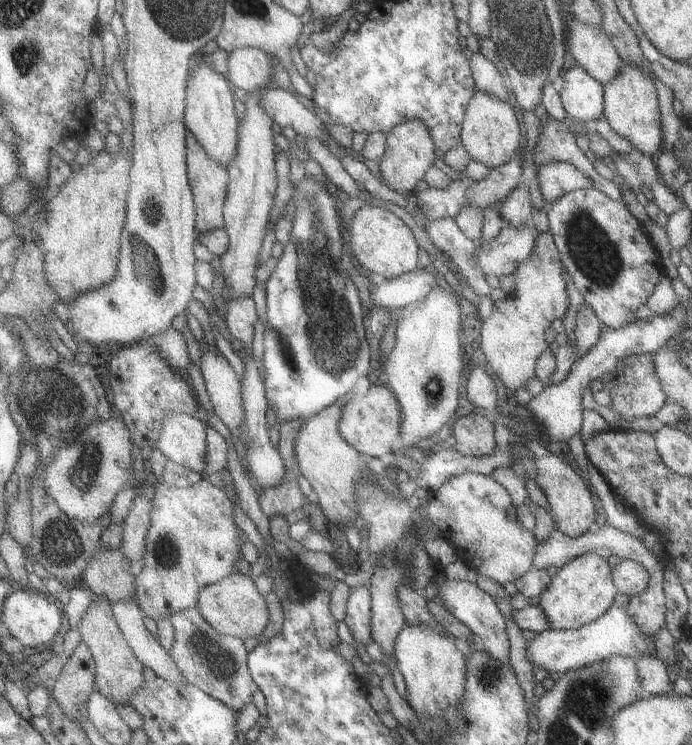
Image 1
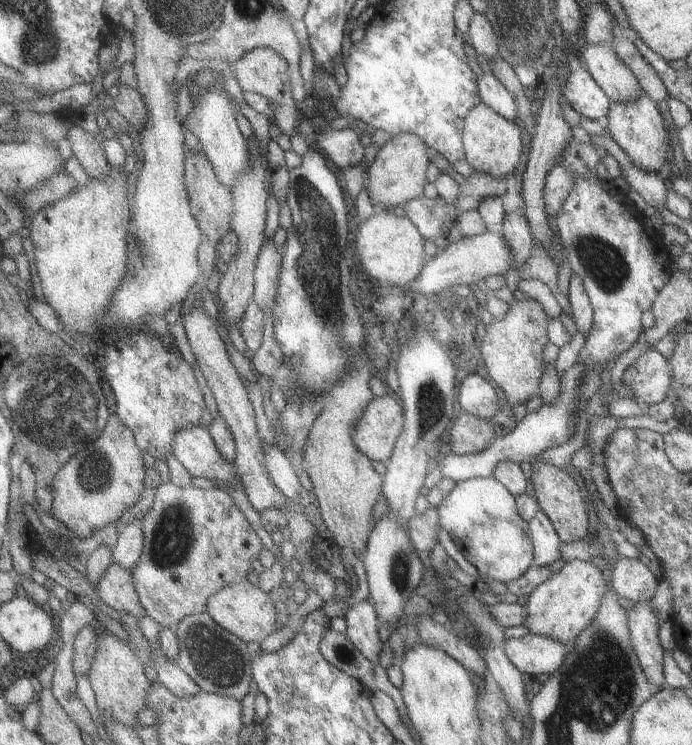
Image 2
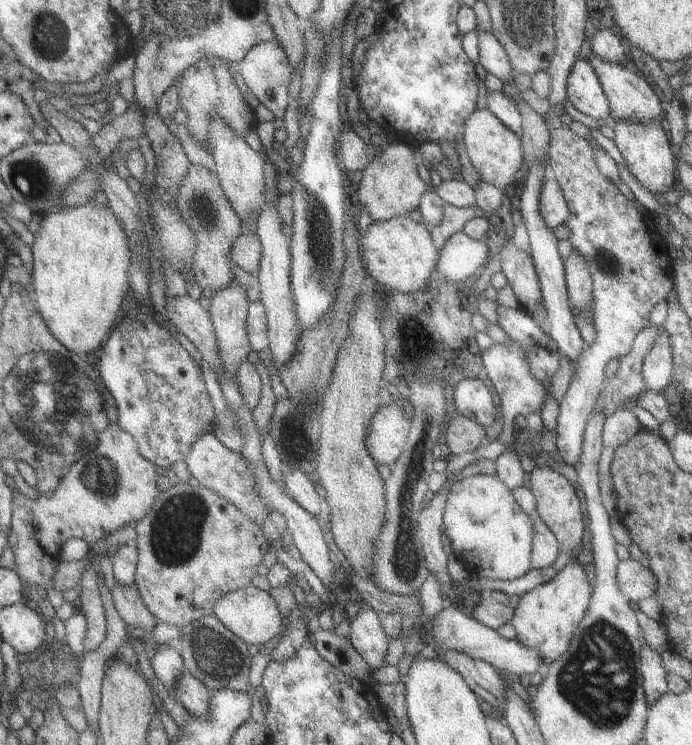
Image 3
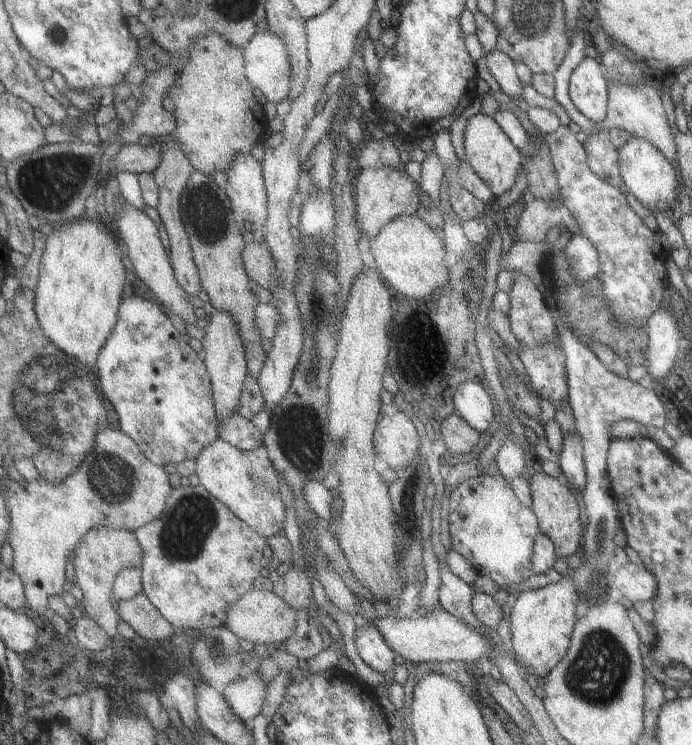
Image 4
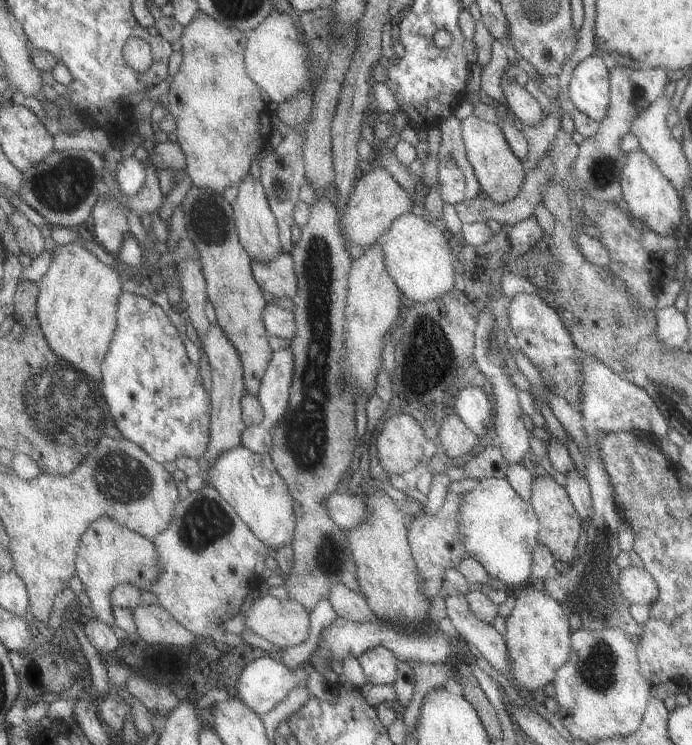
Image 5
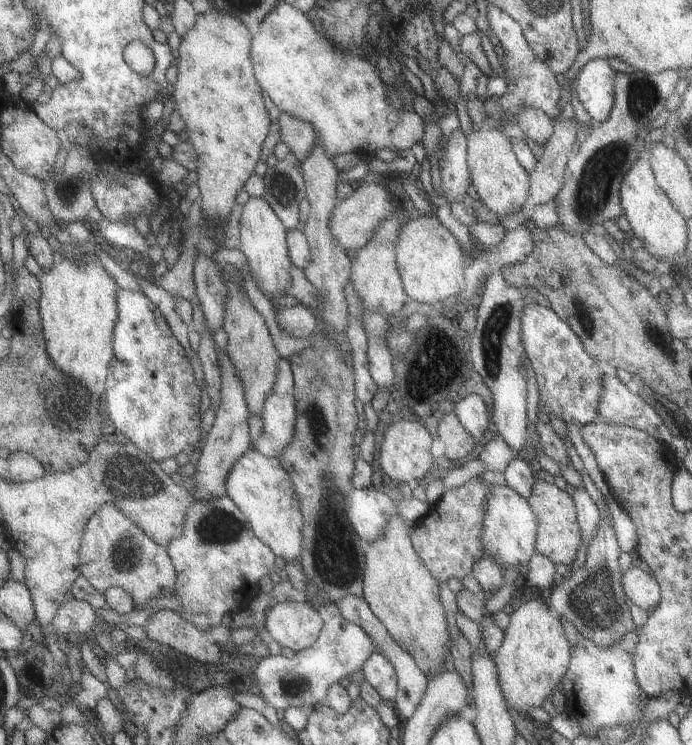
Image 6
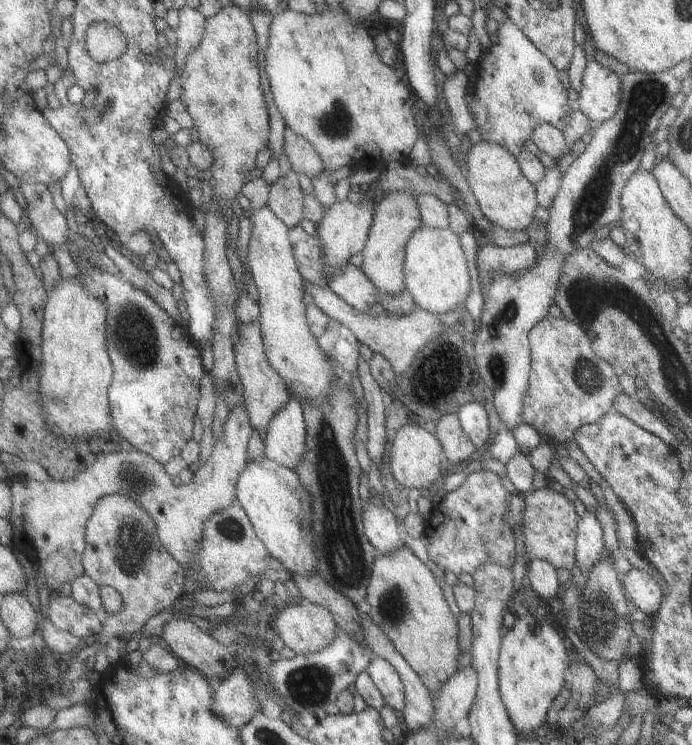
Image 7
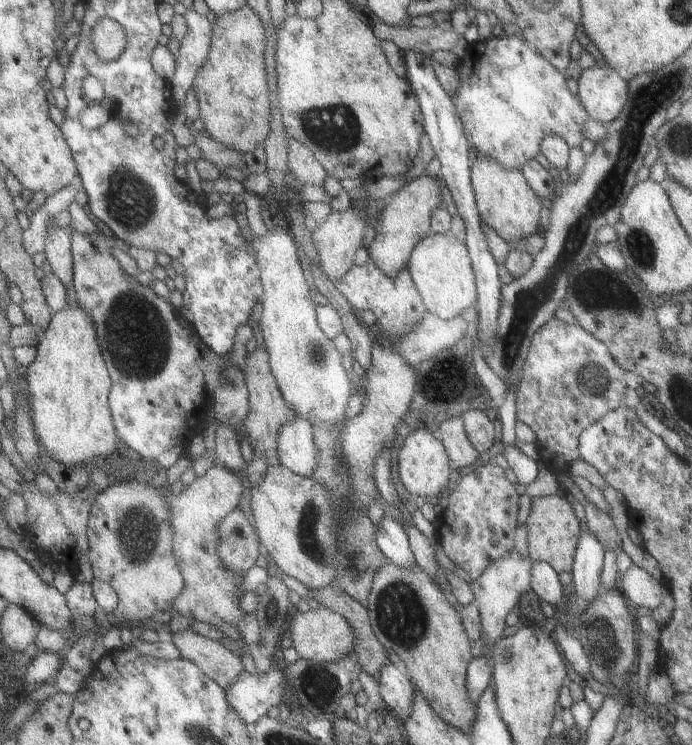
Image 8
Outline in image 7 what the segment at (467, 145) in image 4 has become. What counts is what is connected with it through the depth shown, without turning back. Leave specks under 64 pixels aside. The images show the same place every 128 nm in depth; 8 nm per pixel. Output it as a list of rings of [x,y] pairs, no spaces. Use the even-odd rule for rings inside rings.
[[[481,140],[478,144],[472,145],[466,154],[466,182],[472,195],[474,203],[478,204],[482,215],[492,224],[508,231],[523,231],[535,218],[537,199],[535,186],[532,185],[526,176],[522,174],[517,158],[514,157],[504,146],[496,142]]]

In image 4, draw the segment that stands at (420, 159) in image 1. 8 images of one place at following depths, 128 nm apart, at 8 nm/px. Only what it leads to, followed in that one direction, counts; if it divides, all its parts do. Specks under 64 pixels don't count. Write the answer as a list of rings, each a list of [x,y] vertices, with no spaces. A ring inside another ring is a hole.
[[[392,166],[370,167],[359,170],[355,183],[355,197],[358,209],[358,226],[371,238],[382,234],[382,230],[402,215],[414,215],[420,208],[418,184],[403,168],[396,170]]]

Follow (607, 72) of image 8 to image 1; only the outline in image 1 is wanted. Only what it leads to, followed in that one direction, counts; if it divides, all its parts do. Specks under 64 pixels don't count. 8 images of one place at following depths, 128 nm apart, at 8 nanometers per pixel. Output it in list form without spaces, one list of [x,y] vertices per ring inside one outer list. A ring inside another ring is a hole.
[[[578,66],[565,69],[559,92],[561,104],[568,116],[590,124],[604,114],[604,88],[583,68]]]

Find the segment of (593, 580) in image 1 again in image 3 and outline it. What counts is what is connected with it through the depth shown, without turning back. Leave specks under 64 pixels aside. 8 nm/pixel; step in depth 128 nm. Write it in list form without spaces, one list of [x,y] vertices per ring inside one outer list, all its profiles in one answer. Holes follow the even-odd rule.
[[[573,558],[554,578],[520,597],[511,620],[516,640],[534,648],[542,656],[545,668],[568,650],[574,631],[588,610],[592,590],[583,565]]]

